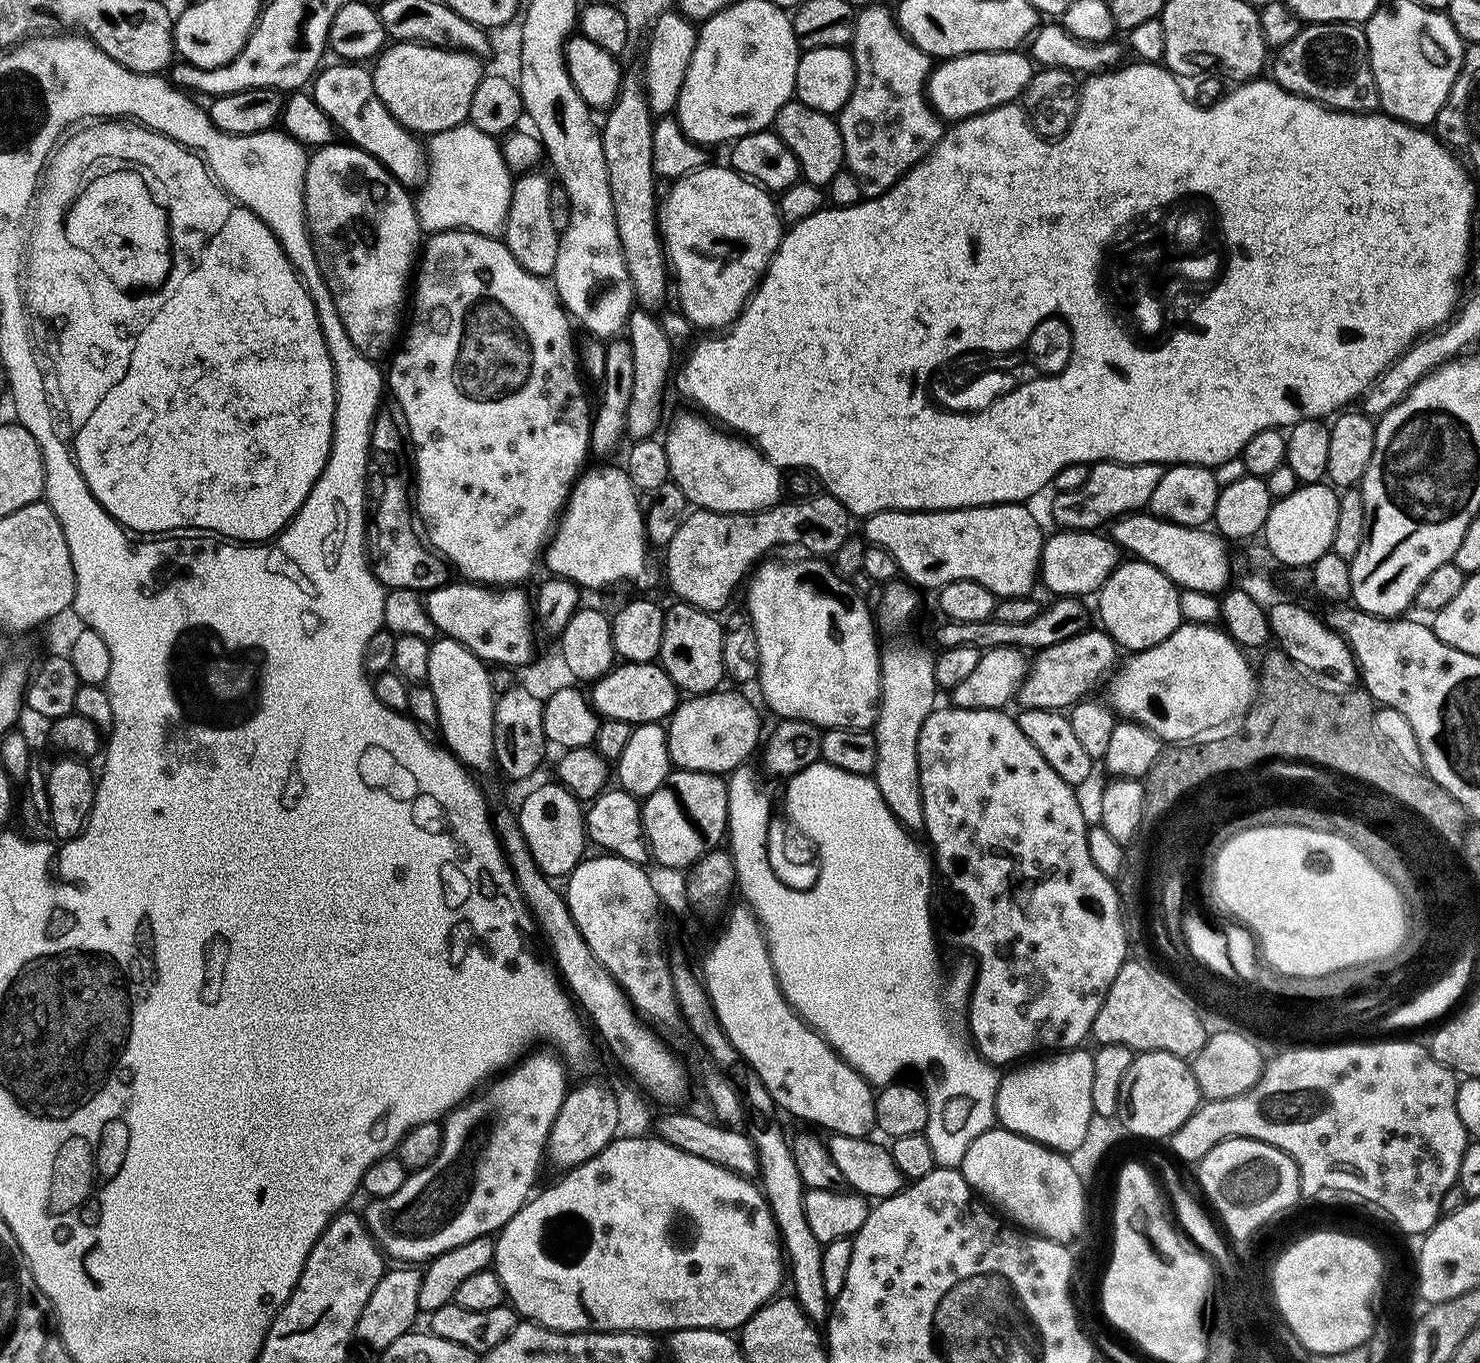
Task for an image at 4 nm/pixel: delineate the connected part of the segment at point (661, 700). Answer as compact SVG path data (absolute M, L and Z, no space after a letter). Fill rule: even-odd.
M621 663L611 672L607 672L601 680L595 681L591 688L591 705L604 720L617 720L633 726L668 722L682 701L680 689L674 686L670 674L666 674L659 663Z

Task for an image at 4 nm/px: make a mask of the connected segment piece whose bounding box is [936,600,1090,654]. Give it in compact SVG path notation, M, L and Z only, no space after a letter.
M1060 600L1057 604L1049 606L1045 612L1037 614L1033 620L1024 620L1021 624L1011 624L1008 620L1000 620L1001 618L993 618L986 622L970 622L969 624L953 624L951 622L941 623L940 633L937 634L936 640L940 643L941 649L957 648L958 646L974 646L981 650L989 648L1019 648L1021 650L1029 650L1034 654L1044 652L1050 646L1058 646L1058 642L1066 642L1070 638L1074 638L1078 634L1089 631L1088 624L1088 608L1080 600Z

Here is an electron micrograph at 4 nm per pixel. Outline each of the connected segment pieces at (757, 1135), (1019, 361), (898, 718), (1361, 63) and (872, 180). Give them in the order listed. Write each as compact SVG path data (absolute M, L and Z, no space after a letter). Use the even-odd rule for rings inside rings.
M764 1120L756 1129L750 1132L753 1143L756 1145L757 1158L760 1160L760 1175L762 1177L762 1191L764 1199L768 1201L768 1206L772 1210L772 1217L776 1220L778 1235L786 1249L787 1259L790 1261L790 1280L796 1283L796 1293L794 1299L799 1304L800 1309L808 1315L808 1320L812 1325L827 1325L830 1315L830 1297L826 1290L826 1282L822 1278L822 1258L824 1257L825 1245L814 1238L810 1231L810 1226L806 1223L806 1214L804 1210L804 1193L806 1191L802 1178L798 1174L798 1166L794 1162L792 1145L789 1137L784 1137L784 1132L776 1124Z
M1048 312L1048 316L1040 316L1040 320L1028 328L1028 336L1024 336L1020 344L1012 344L1012 348L964 348L964 352L944 356L944 360L940 360L940 364L924 376L924 404L928 404L928 412L956 416L956 420L976 420L976 416L988 416L992 408L1000 408L1004 400L1012 400L1016 392L1024 392L1024 388L1032 388L1032 384L1052 384L1052 380L1064 380L1072 362L1061 350L1063 321L1064 312Z
M916 644L885 647L880 662L880 716L876 720L876 771L874 779L886 806L909 833L924 832L926 814L922 802L922 774L918 766L918 738L926 718L937 711L936 656Z
M1310 24L1301 27L1298 38L1275 53L1270 64L1270 76L1275 84L1290 94L1313 100L1335 112L1367 116L1381 111L1368 33L1358 24Z
M880 4L860 8L855 27L850 51L856 64L856 85L852 96L847 97L845 104L848 105L838 115L838 123L842 130L847 171L858 178L858 186L862 186L865 198L875 198L885 196L907 172L917 168L931 154L938 142L942 142L946 124L936 115L928 98L928 79L934 71L933 57L909 40L897 24L893 9L883 8Z

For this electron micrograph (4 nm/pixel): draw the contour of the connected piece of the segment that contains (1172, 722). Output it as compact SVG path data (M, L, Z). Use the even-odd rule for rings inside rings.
M1185 622L1166 642L1145 652L1129 655L1119 671L1107 681L1106 700L1117 717L1148 728L1165 745L1184 744L1212 725L1235 715L1235 712L1243 708L1249 710L1249 701L1254 697L1253 679L1258 672L1256 668L1252 669L1248 656L1249 653L1223 627Z

